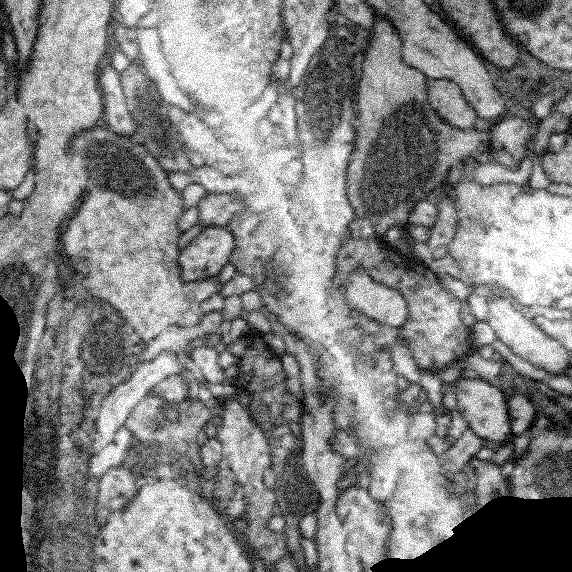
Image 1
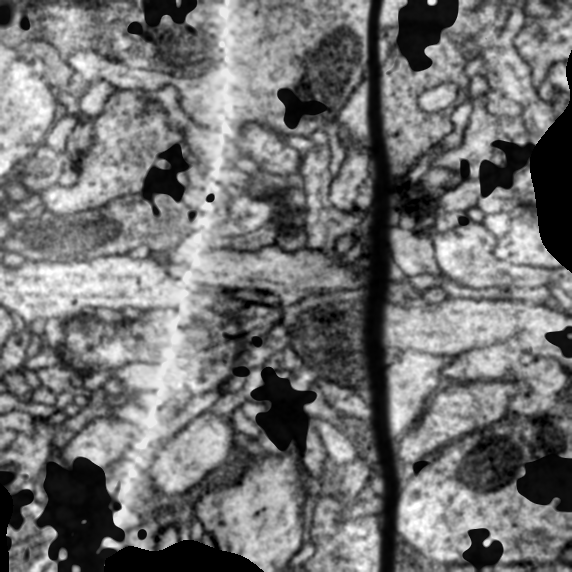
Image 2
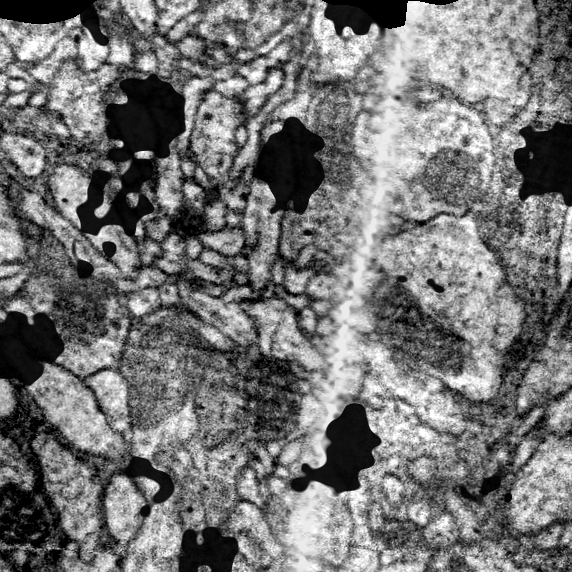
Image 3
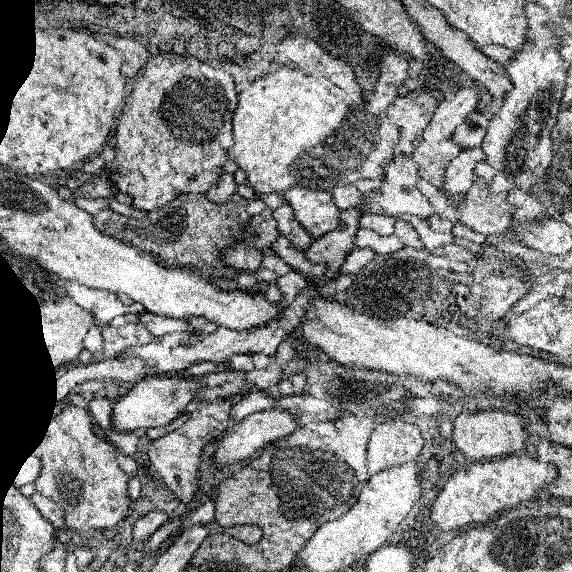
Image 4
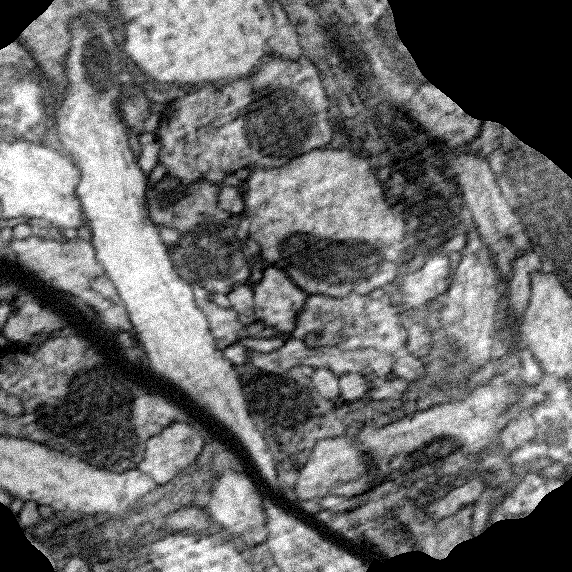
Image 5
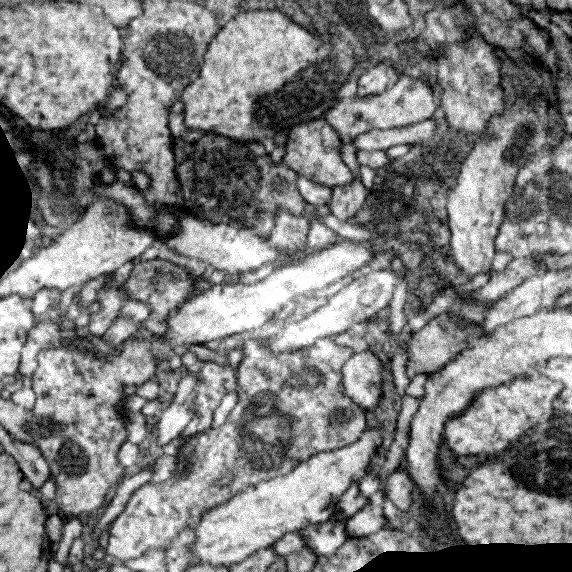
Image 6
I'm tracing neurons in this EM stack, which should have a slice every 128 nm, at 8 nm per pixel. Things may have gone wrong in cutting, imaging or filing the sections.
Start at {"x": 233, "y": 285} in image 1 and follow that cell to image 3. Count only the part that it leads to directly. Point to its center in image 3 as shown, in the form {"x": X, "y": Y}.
{"x": 323, "y": 287}

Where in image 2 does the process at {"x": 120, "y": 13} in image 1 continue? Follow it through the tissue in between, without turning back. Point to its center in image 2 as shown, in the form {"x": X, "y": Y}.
{"x": 475, "y": 159}

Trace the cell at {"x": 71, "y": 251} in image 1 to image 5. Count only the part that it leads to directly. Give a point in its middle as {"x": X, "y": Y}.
{"x": 321, "y": 217}

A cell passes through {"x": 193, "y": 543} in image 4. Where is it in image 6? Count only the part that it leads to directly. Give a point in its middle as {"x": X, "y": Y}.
{"x": 155, "y": 564}

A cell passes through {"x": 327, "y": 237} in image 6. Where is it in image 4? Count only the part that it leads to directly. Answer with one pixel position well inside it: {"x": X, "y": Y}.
{"x": 359, "y": 258}

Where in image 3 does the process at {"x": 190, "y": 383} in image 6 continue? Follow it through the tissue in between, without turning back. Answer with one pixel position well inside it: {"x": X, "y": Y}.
{"x": 27, "y": 155}

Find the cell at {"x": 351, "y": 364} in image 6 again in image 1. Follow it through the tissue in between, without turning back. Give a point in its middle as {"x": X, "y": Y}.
{"x": 447, "y": 97}

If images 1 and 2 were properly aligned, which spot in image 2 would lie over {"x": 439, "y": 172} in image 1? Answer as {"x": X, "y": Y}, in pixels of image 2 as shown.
{"x": 341, "y": 386}

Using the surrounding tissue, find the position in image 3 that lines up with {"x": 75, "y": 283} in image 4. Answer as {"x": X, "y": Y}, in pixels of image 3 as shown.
{"x": 277, "y": 81}

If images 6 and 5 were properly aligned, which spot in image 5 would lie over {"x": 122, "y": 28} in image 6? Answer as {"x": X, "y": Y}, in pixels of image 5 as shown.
{"x": 272, "y": 64}

